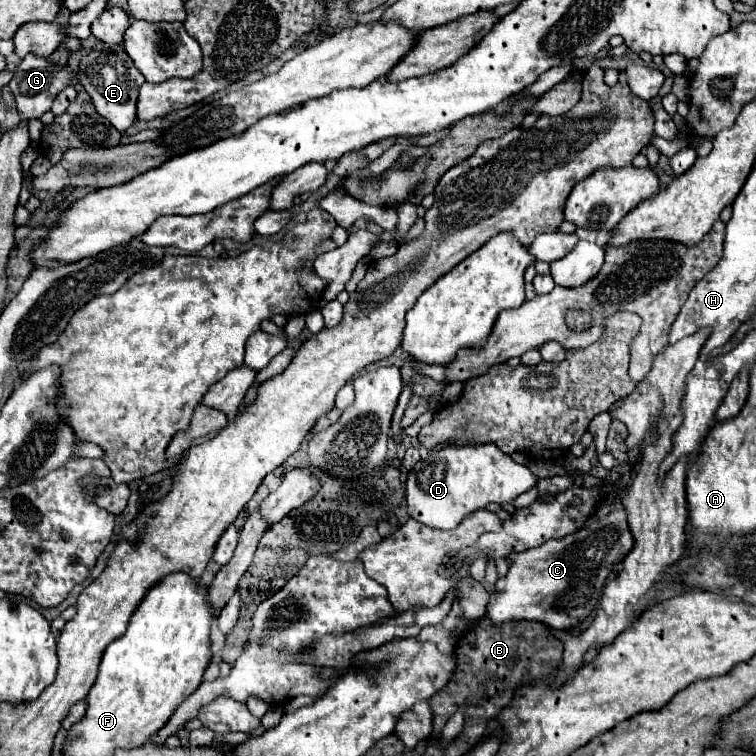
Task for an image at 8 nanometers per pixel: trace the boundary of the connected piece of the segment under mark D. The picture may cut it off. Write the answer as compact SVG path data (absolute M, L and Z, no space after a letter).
M497 444L477 446L445 446L429 452L427 460L419 460L407 476L407 508L409 516L431 528L451 530L461 520L487 504L513 502L519 494L535 486L537 478L523 464L517 464Z

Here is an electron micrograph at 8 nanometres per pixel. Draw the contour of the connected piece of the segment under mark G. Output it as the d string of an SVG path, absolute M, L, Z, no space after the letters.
M27 54L27 56L21 60L21 64L17 66L13 80L9 82L9 88L11 88L13 96L15 96L15 102L17 102L17 110L19 110L21 120L41 118L41 116L51 108L57 92L71 84L71 78L73 78L73 72L71 72L69 66L61 68L61 66L57 66L57 64L51 64L47 58Z

